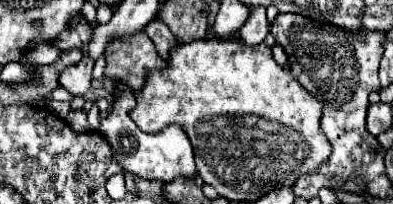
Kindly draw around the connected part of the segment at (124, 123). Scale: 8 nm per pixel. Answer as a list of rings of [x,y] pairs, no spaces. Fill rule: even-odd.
[[[115,83],[115,85],[119,87],[119,91],[115,93],[113,111],[109,113],[107,119],[101,121],[99,131],[109,141],[113,155],[117,163],[123,167],[123,171],[135,173],[143,179],[157,179],[163,183],[173,181],[177,177],[191,179],[197,173],[197,169],[195,169],[195,159],[193,159],[193,147],[187,141],[187,135],[183,133],[183,129],[179,129],[179,125],[167,125],[159,133],[143,133],[128,113],[128,110],[133,109],[136,103],[133,90],[123,83]]]

